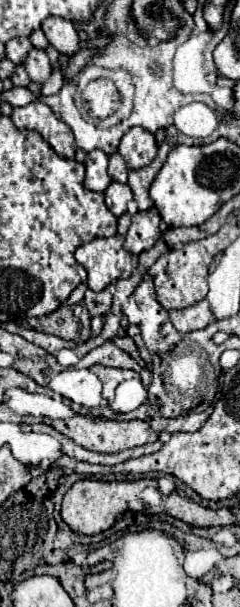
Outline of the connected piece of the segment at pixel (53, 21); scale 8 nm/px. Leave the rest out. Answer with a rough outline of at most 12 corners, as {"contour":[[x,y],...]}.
{"contour":[[48,18],[42,26],[50,46],[64,56],[80,50],[72,22]]}

